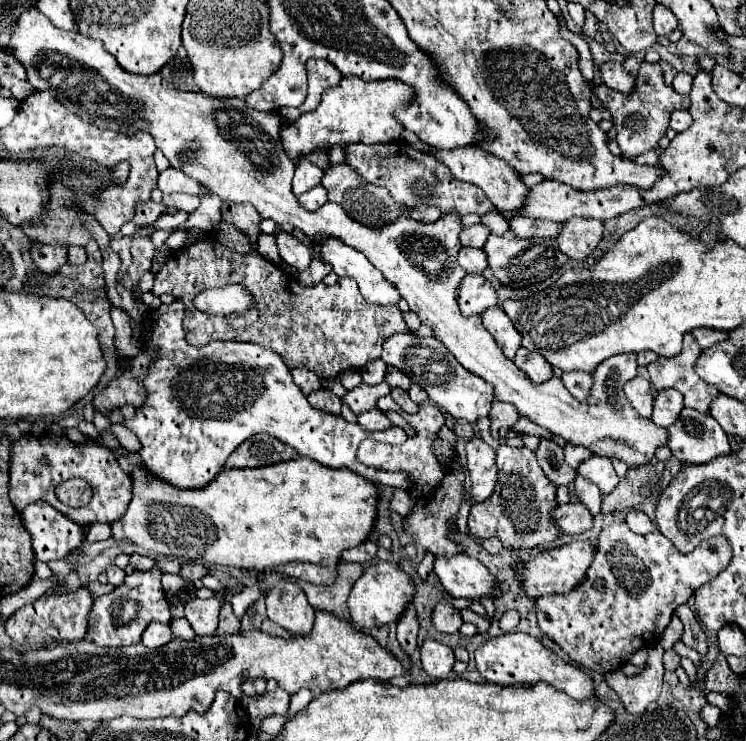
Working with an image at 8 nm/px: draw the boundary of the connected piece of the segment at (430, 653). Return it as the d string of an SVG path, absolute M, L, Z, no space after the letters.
M424 640L420 646L420 660L426 674L434 680L448 678L454 664L454 652L442 642L436 640Z

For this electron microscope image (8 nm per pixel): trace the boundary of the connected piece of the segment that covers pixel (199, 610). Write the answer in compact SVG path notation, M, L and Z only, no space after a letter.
M194 598L184 604L184 618L190 622L190 626L198 636L214 634L218 628L218 616L220 616L218 598L210 598L210 600Z

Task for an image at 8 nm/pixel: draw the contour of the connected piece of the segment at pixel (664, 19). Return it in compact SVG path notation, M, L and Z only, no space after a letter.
M660 4L654 6L652 12L652 22L654 22L654 32L658 36L670 36L676 28L678 28L678 20L674 18L674 14L666 8L662 8Z

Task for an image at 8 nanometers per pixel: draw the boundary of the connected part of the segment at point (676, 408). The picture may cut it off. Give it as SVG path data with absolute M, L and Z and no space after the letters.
M662 390L656 394L654 410L652 410L652 422L656 426L668 428L676 422L684 408L684 398L678 390Z

